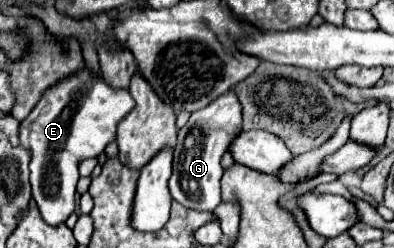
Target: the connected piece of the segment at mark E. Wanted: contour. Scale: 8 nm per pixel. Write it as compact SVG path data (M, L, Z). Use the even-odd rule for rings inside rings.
M82 66L52 84L36 102L32 112L20 122L20 146L30 152L32 198L48 224L62 224L74 212L80 162L100 156L104 148L116 140L120 120L124 120L134 106L136 102L126 88L112 88L100 72L94 74L88 66ZM50 166L58 174L54 180L48 180L46 176Z

